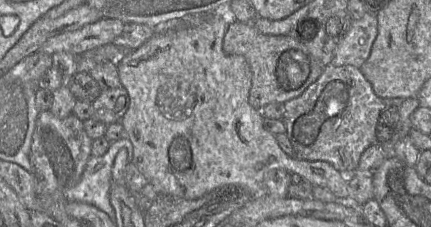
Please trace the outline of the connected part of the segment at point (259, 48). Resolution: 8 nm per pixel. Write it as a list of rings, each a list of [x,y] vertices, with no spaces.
[[[231,18],[224,35],[223,50],[229,55],[242,55],[247,60],[252,72],[249,103],[259,111],[270,103],[285,103],[300,96],[309,85],[318,79],[325,68],[301,42],[294,38],[283,35],[266,35],[259,32],[252,23],[240,22]]]

